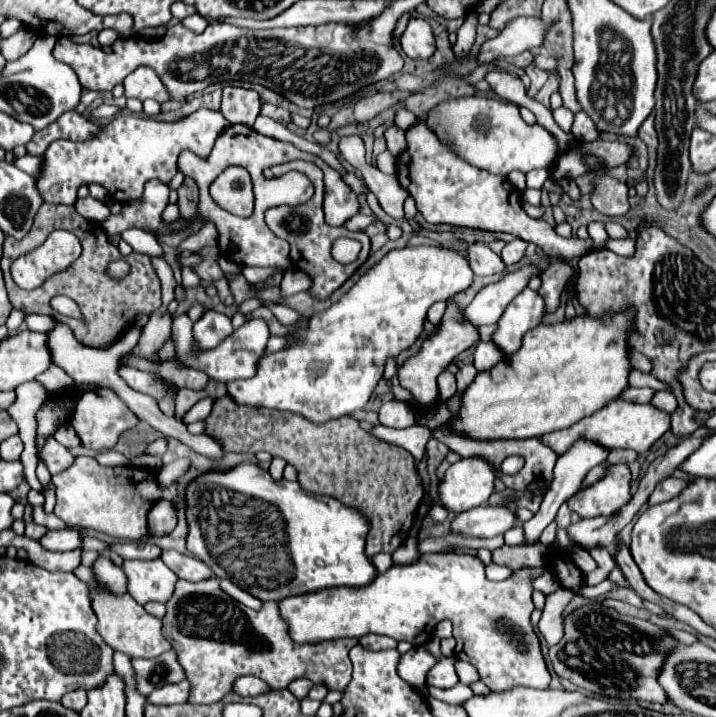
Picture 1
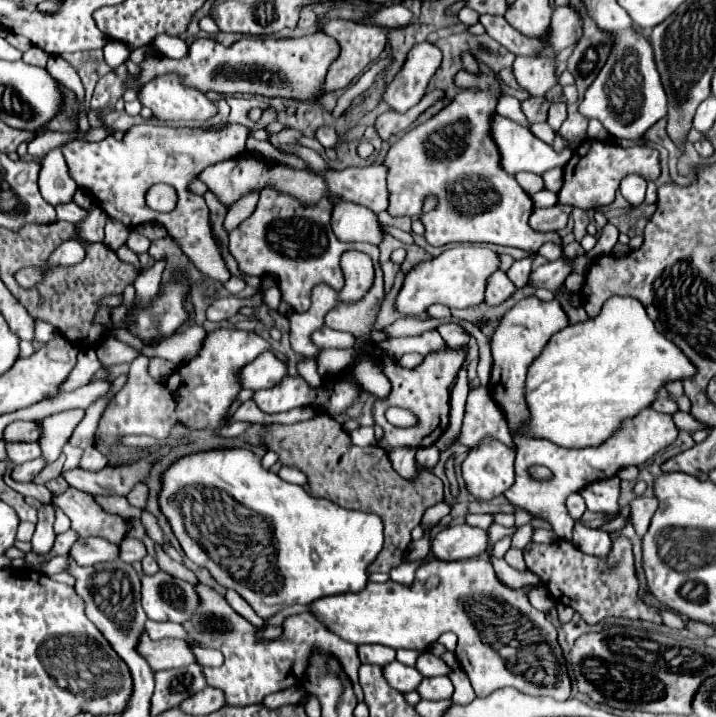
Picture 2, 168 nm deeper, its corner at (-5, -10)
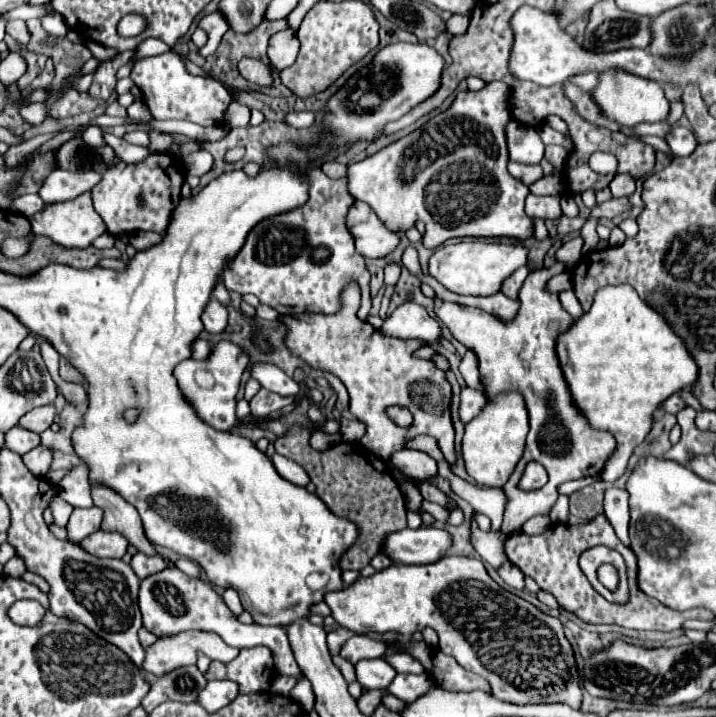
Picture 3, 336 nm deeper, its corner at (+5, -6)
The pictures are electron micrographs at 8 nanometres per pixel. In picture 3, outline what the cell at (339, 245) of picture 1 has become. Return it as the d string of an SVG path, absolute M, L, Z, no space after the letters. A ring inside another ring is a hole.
M348 283L348 287L344 287L344 291L340 293L340 311L334 315L324 315L324 313L302 313L302 315L284 315L278 317L280 323L286 327L286 347L290 349L290 353L294 357L304 359L312 369L320 369L326 373L336 375L348 389L348 395L352 397L350 401L350 413L366 423L366 433L362 437L362 445L368 447L376 457L380 459L388 459L388 455L392 455L394 451L400 451L406 447L406 441L414 439L416 435L430 435L438 439L440 451L444 453L444 457L448 459L448 463L454 463L454 427L450 421L450 385L446 381L446 375L436 369L436 365L432 361L426 359L416 359L412 357L412 351L425 345L420 339L401 340L394 337L386 337L380 331L372 329L370 323L358 321L356 317L356 305L360 305L360 287L358 283ZM388 405L404 405L412 411L414 415L414 423L408 429L402 429L398 425L394 425L384 409Z

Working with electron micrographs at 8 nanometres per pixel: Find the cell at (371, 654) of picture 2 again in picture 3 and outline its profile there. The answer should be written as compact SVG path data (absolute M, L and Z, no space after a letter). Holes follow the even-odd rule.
M354 635L354 637L348 639L348 643L344 643L344 647L340 649L340 655L342 655L344 659L348 659L353 665L366 657L382 657L384 653L386 653L386 643L368 639L368 637L364 637L364 635Z

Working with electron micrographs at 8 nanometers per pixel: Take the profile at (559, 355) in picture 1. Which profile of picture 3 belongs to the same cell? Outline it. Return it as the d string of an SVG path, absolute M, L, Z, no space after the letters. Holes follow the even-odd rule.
M616 285L616 287L604 287L604 289L600 289L600 291L596 293L596 297L594 297L592 309L590 309L588 313L580 315L580 317L556 339L556 355L558 355L558 361L560 361L560 369L562 369L562 373L564 373L564 379L566 379L566 383L568 383L570 397L572 397L572 401L576 403L576 409L586 417L586 421L588 421L588 425L590 425L592 429L596 429L596 431L608 431L608 433L612 433L612 435L616 437L616 449L606 462L601 473L601 478L604 479L604 481L608 481L608 483L612 483L612 481L616 481L620 475L624 475L626 465L628 465L628 459L630 459L634 447L638 447L638 445L646 439L646 435L650 433L650 429L652 429L652 413L654 413L654 409L658 409L664 399L668 399L670 395L674 395L674 393L680 391L682 387L686 387L686 385L690 387L690 385L696 381L696 377L698 377L698 367L696 367L692 355L686 351L682 339L670 329L670 325L664 321L664 317L660 317L654 309L650 309L650 307L636 295L636 291L634 291L630 285Z

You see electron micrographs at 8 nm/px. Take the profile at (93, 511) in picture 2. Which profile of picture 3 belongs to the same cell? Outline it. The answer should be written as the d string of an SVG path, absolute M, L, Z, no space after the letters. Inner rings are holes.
M56 495L56 499L50 503L50 511L52 511L52 515L54 515L54 523L60 525L60 527L66 527L68 517L72 515L74 507Z

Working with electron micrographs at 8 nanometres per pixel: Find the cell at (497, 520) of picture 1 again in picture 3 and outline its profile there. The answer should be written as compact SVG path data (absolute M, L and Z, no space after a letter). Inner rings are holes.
M440 527L402 529L396 535L388 535L382 551L402 565L426 565L442 559L452 547L452 535Z

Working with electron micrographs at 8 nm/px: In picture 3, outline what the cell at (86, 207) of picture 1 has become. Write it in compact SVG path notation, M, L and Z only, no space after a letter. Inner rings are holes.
M20 195L18 199L14 199L10 211L16 211L16 213L22 213L24 217L32 217L34 213L42 211L46 207L46 203L42 201L40 195Z

